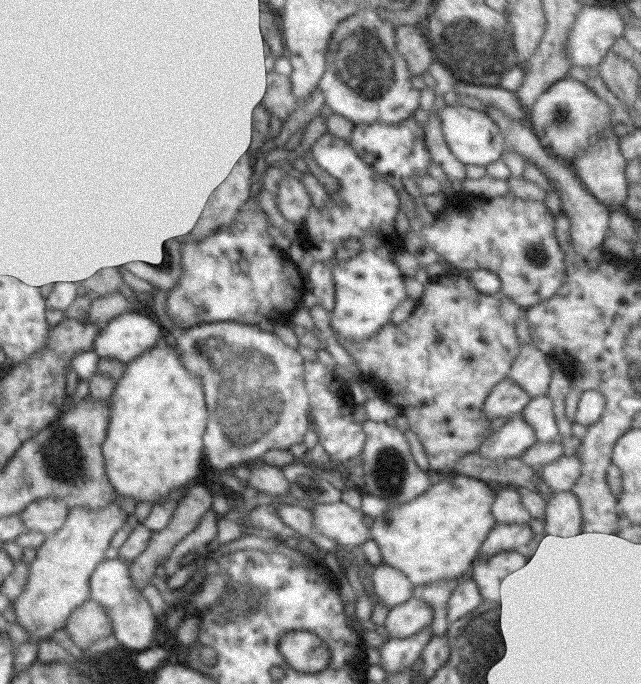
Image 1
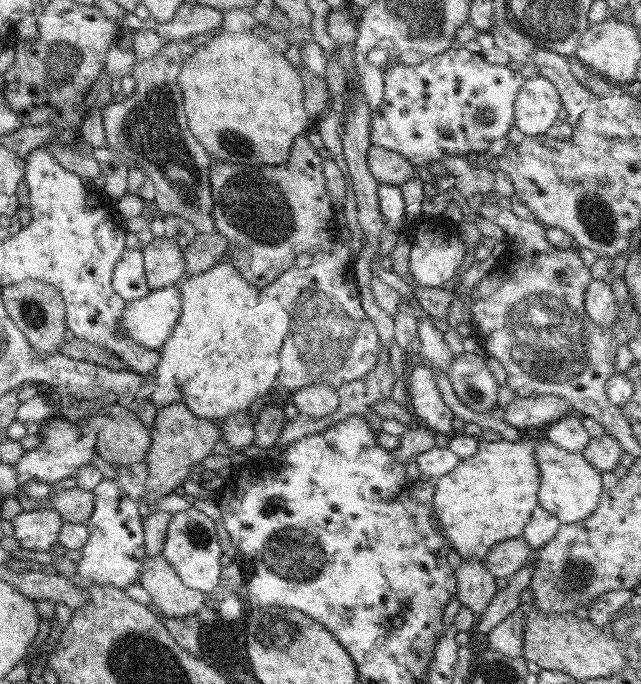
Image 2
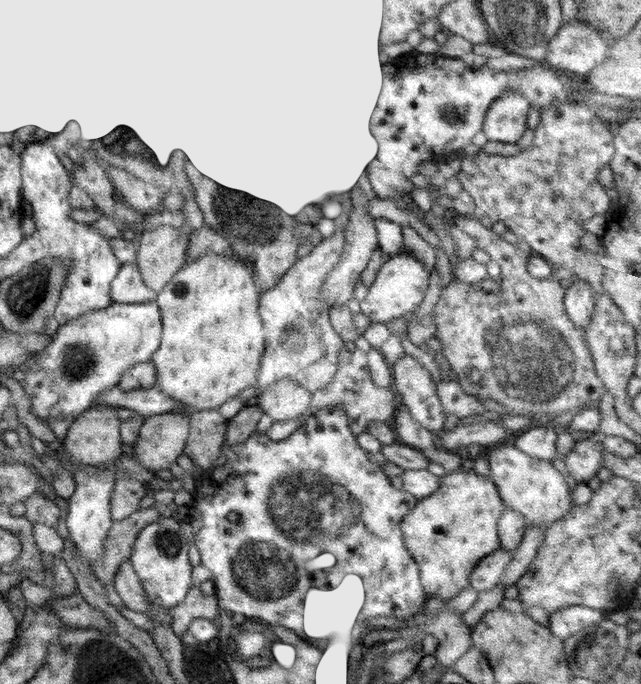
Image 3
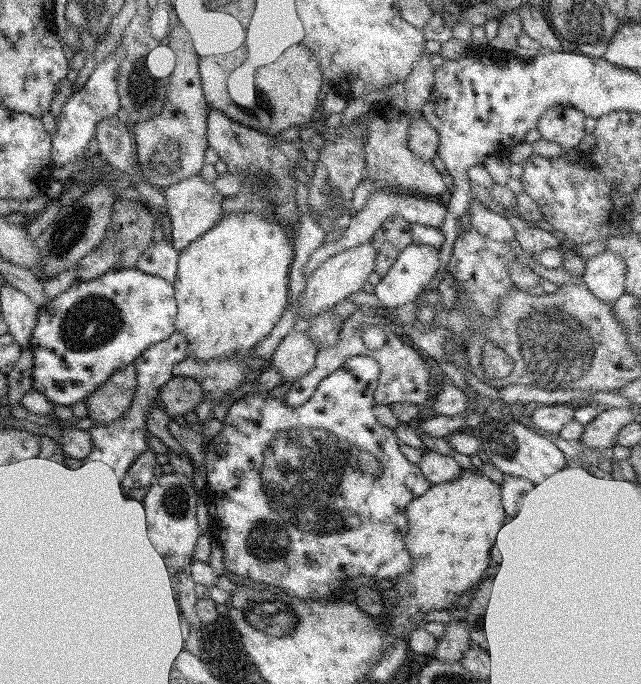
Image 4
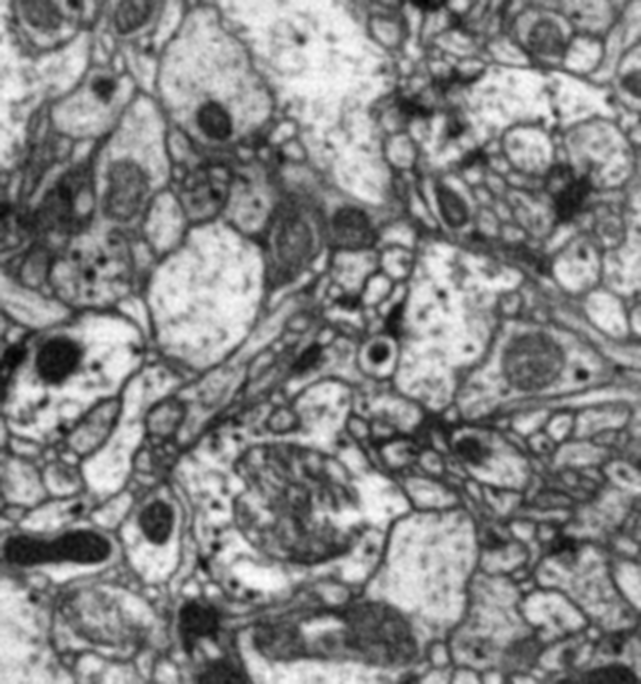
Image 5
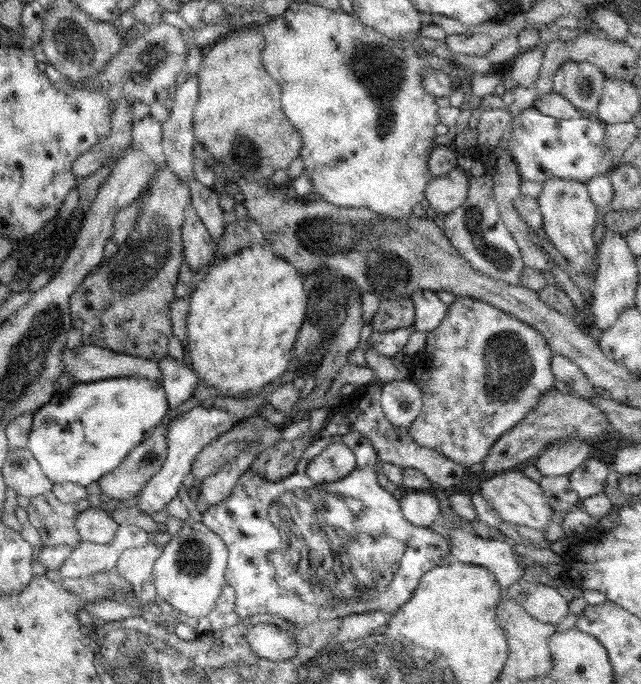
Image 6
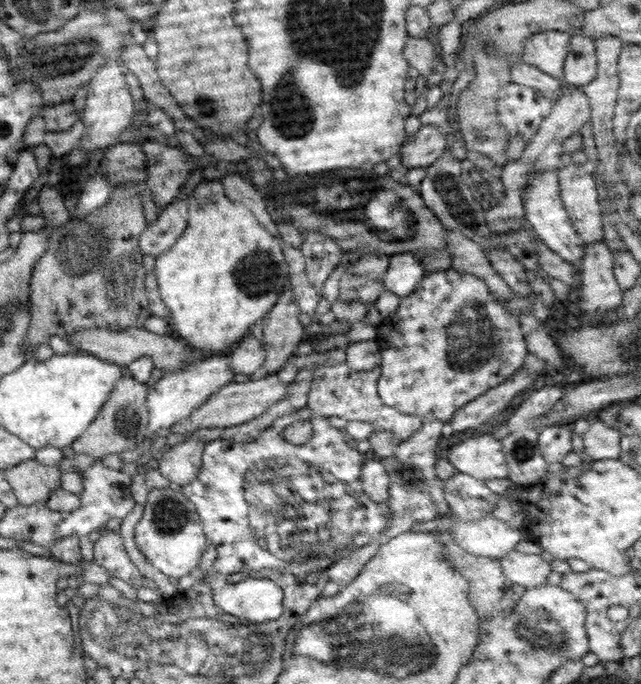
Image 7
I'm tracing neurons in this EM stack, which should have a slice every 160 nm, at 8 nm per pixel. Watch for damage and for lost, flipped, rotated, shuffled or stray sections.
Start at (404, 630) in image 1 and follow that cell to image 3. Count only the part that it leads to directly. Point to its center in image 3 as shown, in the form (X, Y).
(486, 576)

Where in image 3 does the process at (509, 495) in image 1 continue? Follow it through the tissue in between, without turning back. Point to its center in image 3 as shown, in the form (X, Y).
(540, 441)

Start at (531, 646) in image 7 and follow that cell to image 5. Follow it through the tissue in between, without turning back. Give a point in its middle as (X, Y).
(552, 614)

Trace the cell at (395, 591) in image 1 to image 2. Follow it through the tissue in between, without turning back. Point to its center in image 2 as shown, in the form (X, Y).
(476, 587)

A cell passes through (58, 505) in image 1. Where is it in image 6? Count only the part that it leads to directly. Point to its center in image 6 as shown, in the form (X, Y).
(125, 483)

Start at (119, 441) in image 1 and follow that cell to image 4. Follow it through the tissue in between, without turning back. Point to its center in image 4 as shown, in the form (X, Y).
(232, 286)

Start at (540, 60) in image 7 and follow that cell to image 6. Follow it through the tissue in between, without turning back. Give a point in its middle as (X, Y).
(581, 83)

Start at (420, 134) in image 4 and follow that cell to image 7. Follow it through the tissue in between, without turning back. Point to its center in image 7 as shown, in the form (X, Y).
(428, 145)

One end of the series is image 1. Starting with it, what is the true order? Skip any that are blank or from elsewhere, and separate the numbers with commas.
1, 2, 3, 4, 5, 6, 7

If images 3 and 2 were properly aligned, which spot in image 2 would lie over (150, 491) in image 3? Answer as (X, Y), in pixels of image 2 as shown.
(180, 477)

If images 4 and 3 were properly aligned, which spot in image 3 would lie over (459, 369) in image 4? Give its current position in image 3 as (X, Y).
(444, 388)

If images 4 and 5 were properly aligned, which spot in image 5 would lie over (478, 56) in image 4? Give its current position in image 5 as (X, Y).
(435, 71)

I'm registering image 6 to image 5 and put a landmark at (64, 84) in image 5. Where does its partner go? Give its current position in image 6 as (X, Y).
(98, 127)

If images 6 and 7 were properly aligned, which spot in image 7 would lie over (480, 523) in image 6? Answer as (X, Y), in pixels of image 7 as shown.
(448, 486)

